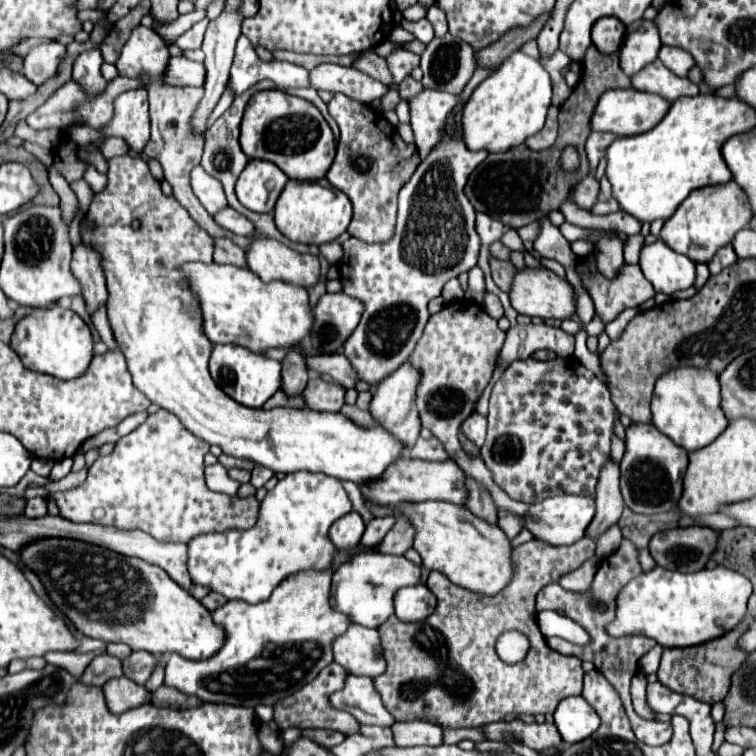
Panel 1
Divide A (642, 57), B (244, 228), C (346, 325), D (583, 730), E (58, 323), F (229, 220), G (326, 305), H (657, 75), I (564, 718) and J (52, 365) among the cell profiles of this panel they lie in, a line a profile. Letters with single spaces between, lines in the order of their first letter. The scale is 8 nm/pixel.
A
B F
C G
D I
E J
H

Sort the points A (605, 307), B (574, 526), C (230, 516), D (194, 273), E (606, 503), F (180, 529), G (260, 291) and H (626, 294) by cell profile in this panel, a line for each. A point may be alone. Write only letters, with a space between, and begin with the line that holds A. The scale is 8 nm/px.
A H
B
C F
D G
E

